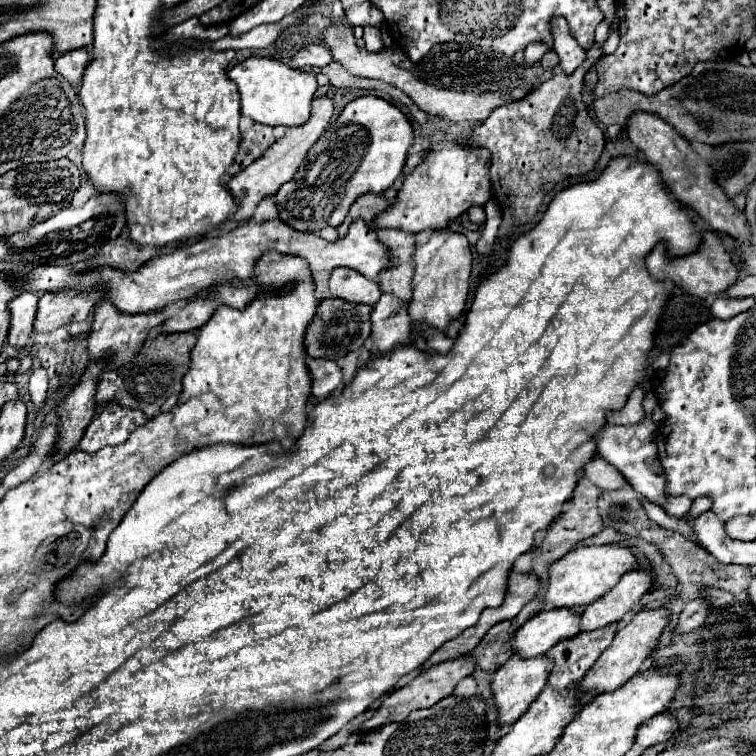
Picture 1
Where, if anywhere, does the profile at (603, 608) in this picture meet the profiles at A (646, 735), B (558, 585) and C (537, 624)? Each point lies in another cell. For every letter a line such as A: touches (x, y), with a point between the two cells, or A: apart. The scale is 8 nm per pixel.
A: apart
B: touches (611, 589)
C: touches (580, 620)

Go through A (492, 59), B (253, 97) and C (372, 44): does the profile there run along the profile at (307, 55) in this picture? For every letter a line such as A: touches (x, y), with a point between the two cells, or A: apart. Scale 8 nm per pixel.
A: touches (329, 50)
B: touches (299, 68)
C: apart

